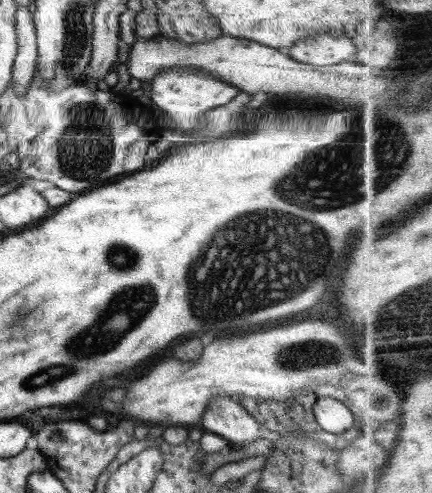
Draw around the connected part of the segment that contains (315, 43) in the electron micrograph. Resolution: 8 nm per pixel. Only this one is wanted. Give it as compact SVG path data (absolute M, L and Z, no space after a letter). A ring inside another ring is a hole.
M314 36L297 41L287 52L292 59L316 66L330 66L350 60L356 54L353 39L344 36Z

